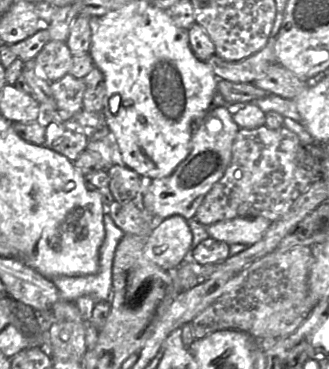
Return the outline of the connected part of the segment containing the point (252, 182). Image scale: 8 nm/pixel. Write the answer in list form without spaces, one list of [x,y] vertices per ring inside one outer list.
[[[266,125],[254,129],[240,128],[233,142],[231,162],[221,179],[206,194],[195,219],[202,225],[209,225],[237,217],[264,217],[270,221],[281,217],[312,181],[297,165],[299,143],[298,136],[285,126],[279,129],[270,129]]]

